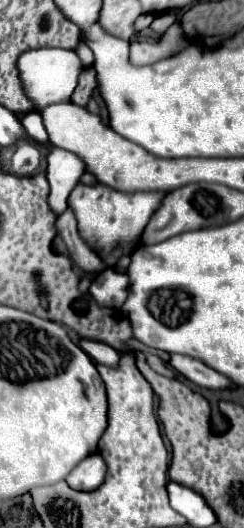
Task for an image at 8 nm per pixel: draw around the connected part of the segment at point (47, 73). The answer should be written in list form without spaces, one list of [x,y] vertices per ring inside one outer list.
[[[31,49],[31,51],[25,51],[19,55],[17,69],[19,69],[21,85],[23,85],[27,99],[33,103],[35,111],[43,111],[47,105],[71,101],[71,93],[77,85],[81,63],[77,61],[77,53],[73,53],[73,51]]]

